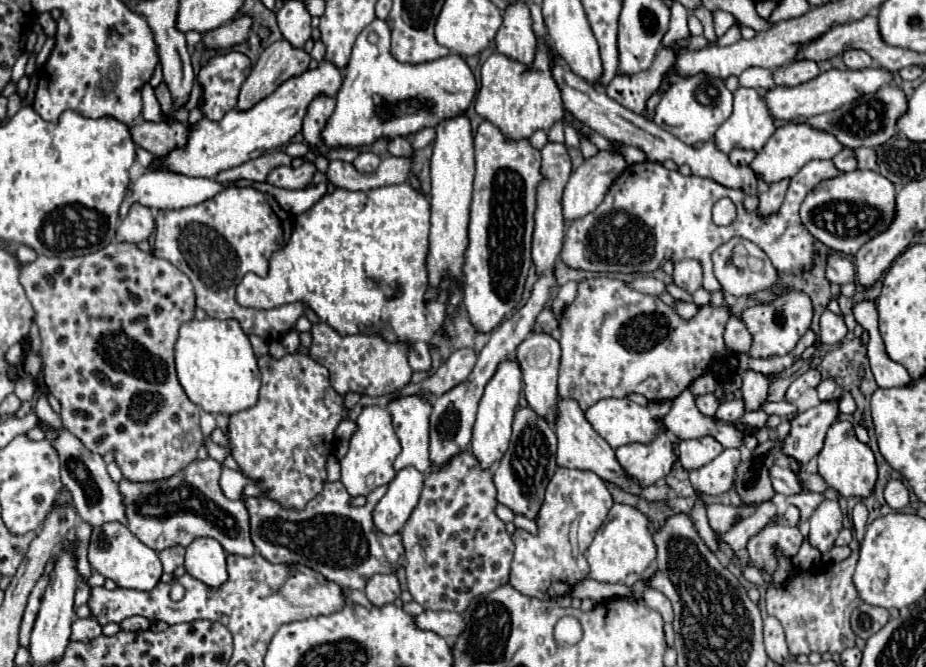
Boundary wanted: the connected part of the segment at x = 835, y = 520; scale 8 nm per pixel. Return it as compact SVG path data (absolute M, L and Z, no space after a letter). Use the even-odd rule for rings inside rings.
M826 498L810 518L808 542L822 554L830 552L838 532L842 530L842 522L844 522L844 516L838 502L834 498Z

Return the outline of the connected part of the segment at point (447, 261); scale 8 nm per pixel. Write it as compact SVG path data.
M462 112L454 118L446 118L436 126L434 154L432 154L432 228L430 228L430 288L426 300L434 300L438 294L438 282L444 274L452 280L462 276L462 254L468 242L468 218L472 202L472 180L474 180L474 136L470 118Z

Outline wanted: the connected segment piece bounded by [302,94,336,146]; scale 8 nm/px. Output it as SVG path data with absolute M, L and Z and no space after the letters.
M324 94L316 96L310 102L306 116L304 116L304 122L302 122L302 136L310 146L320 144L318 134L322 132L326 118L330 118L330 114L334 112L334 106L336 106L336 98L330 98L330 96L324 96Z

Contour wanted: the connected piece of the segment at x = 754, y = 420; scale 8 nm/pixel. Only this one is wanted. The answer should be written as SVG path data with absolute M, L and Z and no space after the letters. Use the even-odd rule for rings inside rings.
M752 410L752 412L746 412L738 422L740 422L740 424L748 424L748 426L752 426L752 428L762 428L764 422L766 422L766 418L768 418L766 412L762 412L762 410Z

